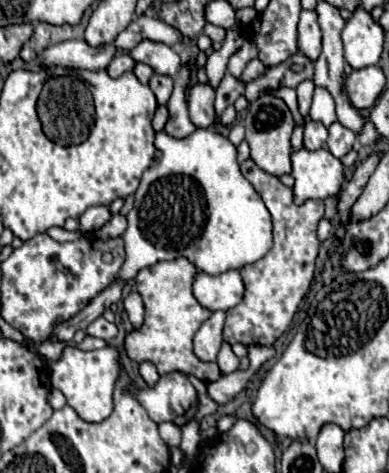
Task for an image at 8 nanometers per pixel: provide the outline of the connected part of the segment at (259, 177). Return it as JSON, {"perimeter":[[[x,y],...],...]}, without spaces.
{"perimeter":[[[252,159],[240,163],[242,175],[252,183],[256,193],[266,203],[274,223],[274,247],[266,257],[252,265],[244,265],[240,275],[246,285],[244,299],[226,311],[224,341],[242,345],[270,347],[292,323],[298,303],[308,293],[314,279],[314,261],[320,241],[316,237],[318,221],[324,217],[324,201],[306,201],[304,205],[292,203],[292,189],[282,185],[278,177],[264,173]]]}

